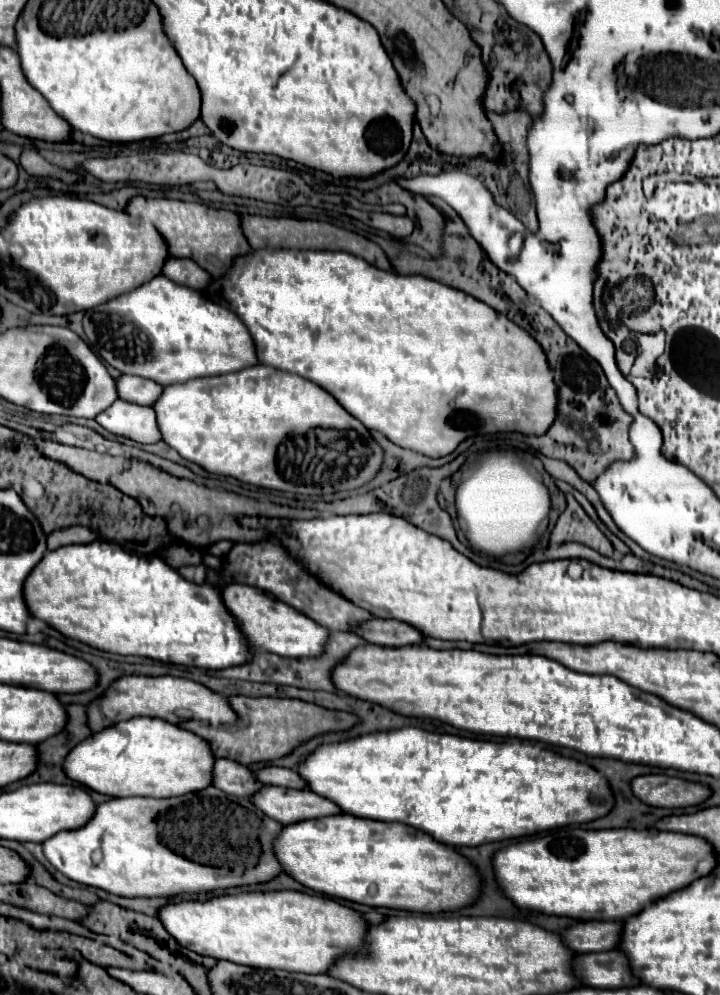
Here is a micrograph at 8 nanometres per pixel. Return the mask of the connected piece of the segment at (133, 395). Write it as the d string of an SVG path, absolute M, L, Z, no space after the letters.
M122 374L120 378L116 378L116 390L118 390L118 396L126 402L152 406L156 402L156 396L160 396L162 386L148 378Z

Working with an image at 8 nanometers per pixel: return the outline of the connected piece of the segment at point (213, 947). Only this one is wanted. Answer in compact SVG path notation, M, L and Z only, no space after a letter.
M294 890L238 892L208 900L184 900L158 908L156 916L180 946L196 954L244 966L308 974L322 974L336 956L356 950L368 926L358 912L332 898Z

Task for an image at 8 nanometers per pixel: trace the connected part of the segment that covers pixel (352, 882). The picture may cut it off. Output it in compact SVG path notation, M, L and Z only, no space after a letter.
M350 814L302 820L282 826L272 850L282 872L302 886L366 906L438 914L458 910L478 898L478 872L458 850L398 822L364 820Z

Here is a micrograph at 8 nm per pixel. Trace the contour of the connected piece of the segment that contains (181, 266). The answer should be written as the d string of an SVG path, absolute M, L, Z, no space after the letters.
M166 258L162 266L162 274L174 280L176 284L196 288L196 290L204 290L212 280L210 274L200 266L196 266L196 262L190 258Z

